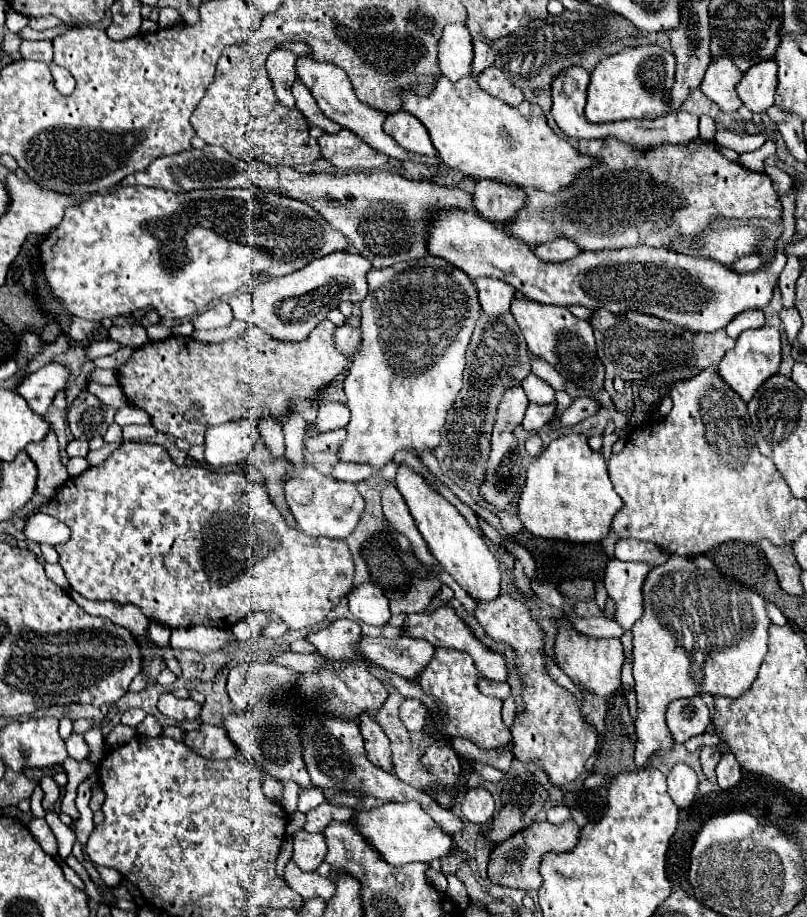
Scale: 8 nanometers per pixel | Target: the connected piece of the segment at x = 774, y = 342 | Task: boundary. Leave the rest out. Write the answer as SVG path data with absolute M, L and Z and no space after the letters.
M760 327L760 329L750 329L744 331L736 339L736 347L726 351L724 359L718 363L718 373L722 379L748 403L756 389L770 377L778 373L782 361L782 349L780 349L780 331L776 327Z

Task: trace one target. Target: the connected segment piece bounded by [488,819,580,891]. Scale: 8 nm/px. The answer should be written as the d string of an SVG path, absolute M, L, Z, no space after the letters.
M572 819L568 823L560 823L560 825L554 825L548 821L534 821L524 831L518 831L510 839L492 847L490 863L488 863L488 877L494 885L502 885L502 887L524 889L524 891L538 889L542 885L542 877L538 873L540 857L546 851L556 851L556 853L558 851L572 851L578 843L578 837L580 837L580 827Z

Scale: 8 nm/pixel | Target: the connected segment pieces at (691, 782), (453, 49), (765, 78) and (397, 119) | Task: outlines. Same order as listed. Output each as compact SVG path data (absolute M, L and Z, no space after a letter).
M676 764L667 776L668 793L678 809L690 807L698 791L696 773L684 764Z
M448 25L438 41L438 67L450 81L470 75L472 39L464 25Z
M764 59L756 65L752 65L740 79L738 97L744 107L752 111L752 121L760 125L762 115L772 107L774 103L774 91L778 85L778 65L772 59Z
M406 111L390 113L384 123L384 131L390 137L394 137L394 141L400 147L404 147L408 153L436 157L436 149L432 147L426 127L418 119L414 119L414 115L408 115Z

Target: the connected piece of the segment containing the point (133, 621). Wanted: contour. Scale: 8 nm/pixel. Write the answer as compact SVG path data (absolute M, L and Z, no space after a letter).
M68 589L68 595L86 613L96 615L96 617L108 617L112 623L128 627L134 637L144 637L148 631L146 615L138 607L132 607L132 603L120 605L120 603L108 603L108 601L90 601L90 599L84 599L82 595L76 595L76 591L72 591L72 589Z

